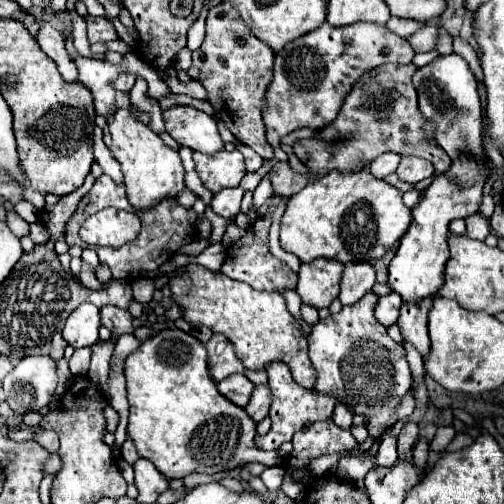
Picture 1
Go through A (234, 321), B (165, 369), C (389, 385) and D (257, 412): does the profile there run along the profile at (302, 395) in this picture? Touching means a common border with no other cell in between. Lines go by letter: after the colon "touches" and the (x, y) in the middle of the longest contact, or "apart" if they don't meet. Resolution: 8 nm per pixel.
A: touches (290, 373)
B: touches (262, 448)
C: touches (327, 394)
D: touches (271, 399)

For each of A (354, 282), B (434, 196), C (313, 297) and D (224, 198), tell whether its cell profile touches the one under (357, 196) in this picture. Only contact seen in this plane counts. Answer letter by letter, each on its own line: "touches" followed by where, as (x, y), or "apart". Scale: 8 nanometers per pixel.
A: touches (359, 261)
B: touches (408, 226)
C: touches (325, 258)
D: apart

